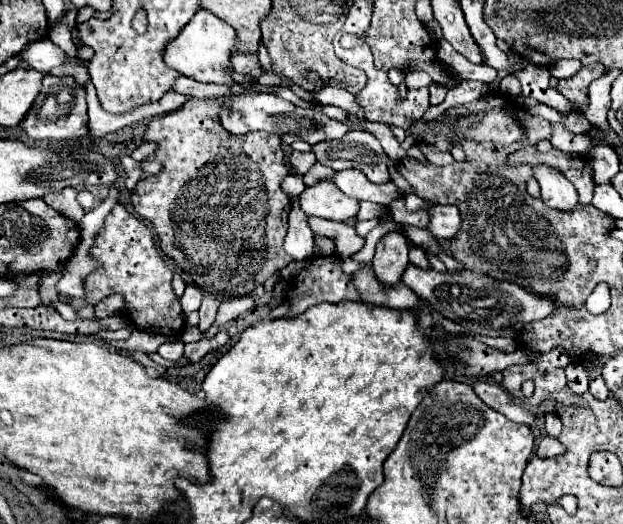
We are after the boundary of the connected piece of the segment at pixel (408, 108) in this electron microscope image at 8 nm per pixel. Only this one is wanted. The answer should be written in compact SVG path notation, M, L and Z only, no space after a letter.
M409 89L407 99L397 105L397 109L407 117L407 121L413 121L417 117L423 117L423 113L429 109L429 89Z

